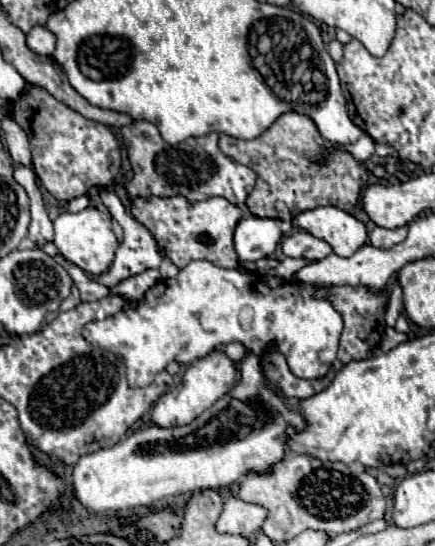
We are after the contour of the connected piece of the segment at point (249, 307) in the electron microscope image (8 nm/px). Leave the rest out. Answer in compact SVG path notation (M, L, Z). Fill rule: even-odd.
M192 261L174 279L160 279L144 297L144 301L130 303L122 315L114 315L104 321L86 325L86 339L98 347L120 353L126 359L128 383L130 387L144 387L152 383L156 373L164 371L170 361L190 365L192 361L206 357L228 343L242 343L248 353L262 357L270 347L278 349L290 367L290 371L300 379L320 379L324 377L338 351L338 339L342 333L342 315L334 309L328 297L316 297L318 285L288 281L280 287L268 287L268 281L258 273L246 273L242 269L224 269L212 265L210 261Z

